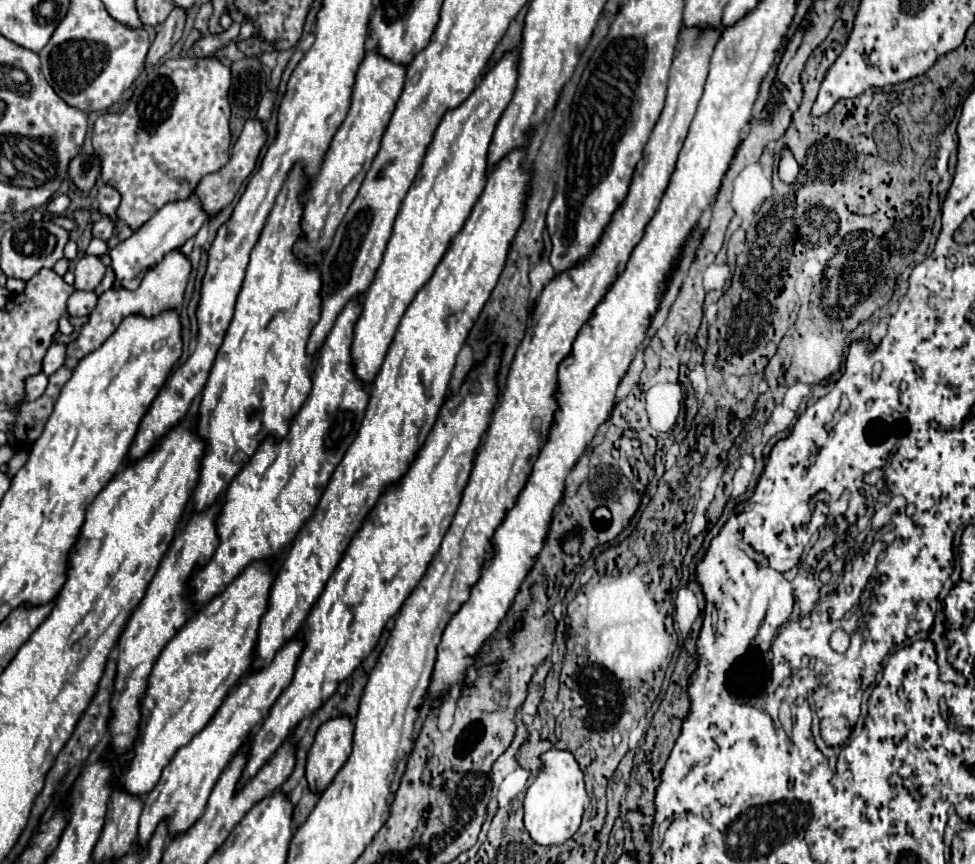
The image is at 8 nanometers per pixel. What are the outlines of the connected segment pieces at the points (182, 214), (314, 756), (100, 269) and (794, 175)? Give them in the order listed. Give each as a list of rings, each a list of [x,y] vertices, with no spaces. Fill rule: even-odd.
[[[192,194],[186,200],[176,200],[170,204],[164,204],[140,230],[136,230],[128,240],[120,242],[116,248],[110,250],[112,268],[116,272],[114,286],[124,286],[128,290],[138,288],[142,276],[148,272],[148,268],[154,268],[166,252],[180,248],[188,238],[196,236],[200,226],[210,220],[210,214],[202,208],[196,194]]]
[[[336,718],[320,726],[308,752],[306,780],[312,792],[324,792],[352,752],[352,720]]]
[[[90,254],[82,256],[76,264],[76,270],[74,270],[74,276],[76,276],[74,288],[94,290],[102,282],[104,272],[106,272],[106,266],[102,264],[100,256],[90,256]]]
[[[786,150],[782,160],[780,160],[780,166],[778,166],[778,172],[780,172],[780,180],[786,182],[786,184],[794,184],[794,180],[798,180],[798,172],[800,172],[800,166],[798,162],[792,158],[792,154]]]

